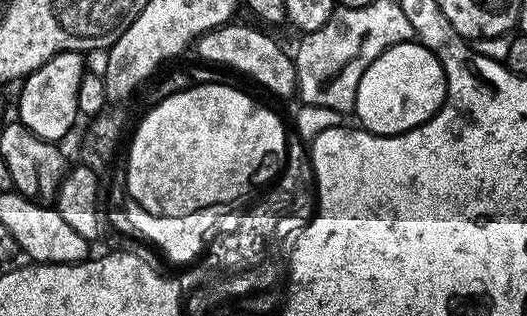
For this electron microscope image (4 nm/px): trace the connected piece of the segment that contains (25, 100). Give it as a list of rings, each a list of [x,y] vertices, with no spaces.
[[[64,51],[51,61],[39,65],[20,84],[21,96],[17,99],[16,118],[35,137],[46,139],[49,143],[57,143],[73,127],[73,122],[79,119],[77,114],[77,98],[79,97],[80,82],[83,81],[87,66],[86,56],[79,51]]]

